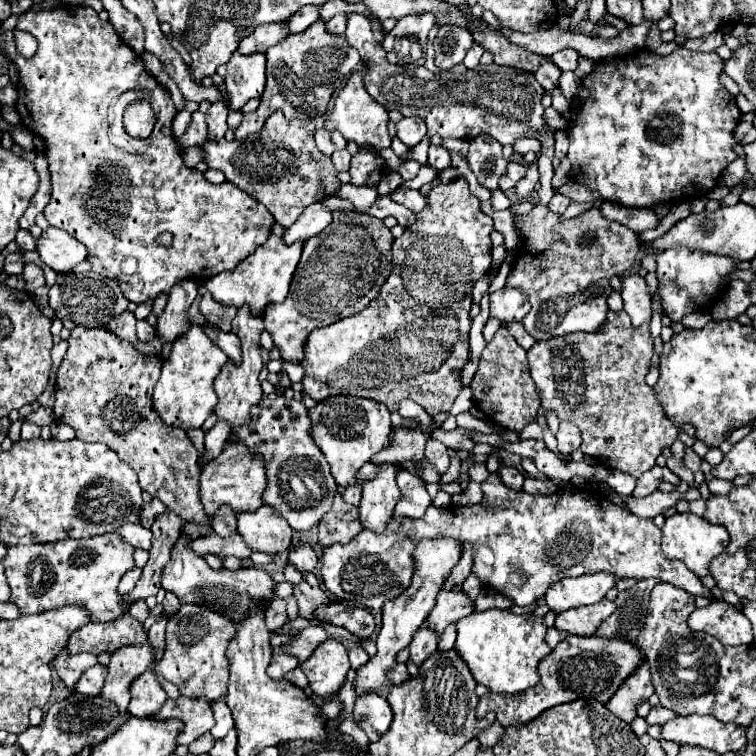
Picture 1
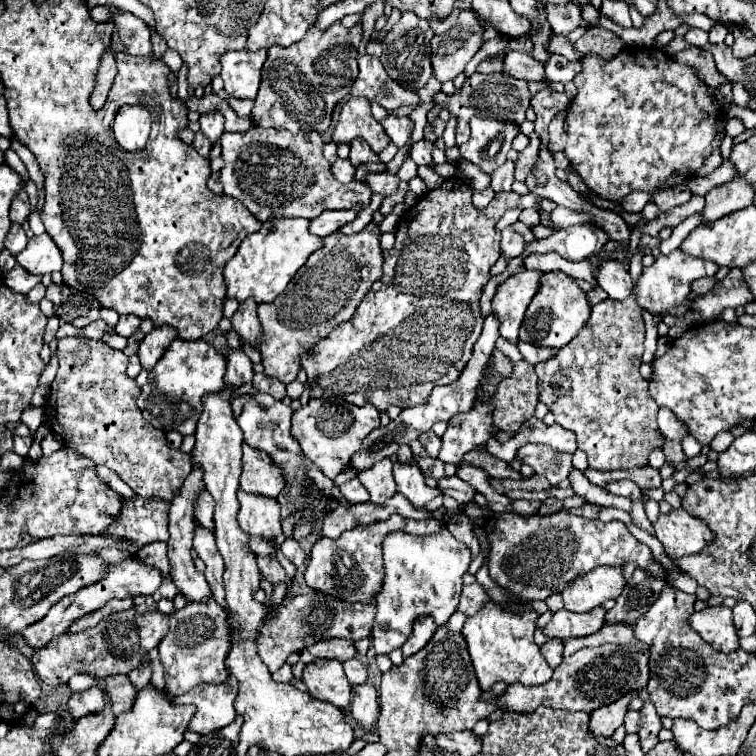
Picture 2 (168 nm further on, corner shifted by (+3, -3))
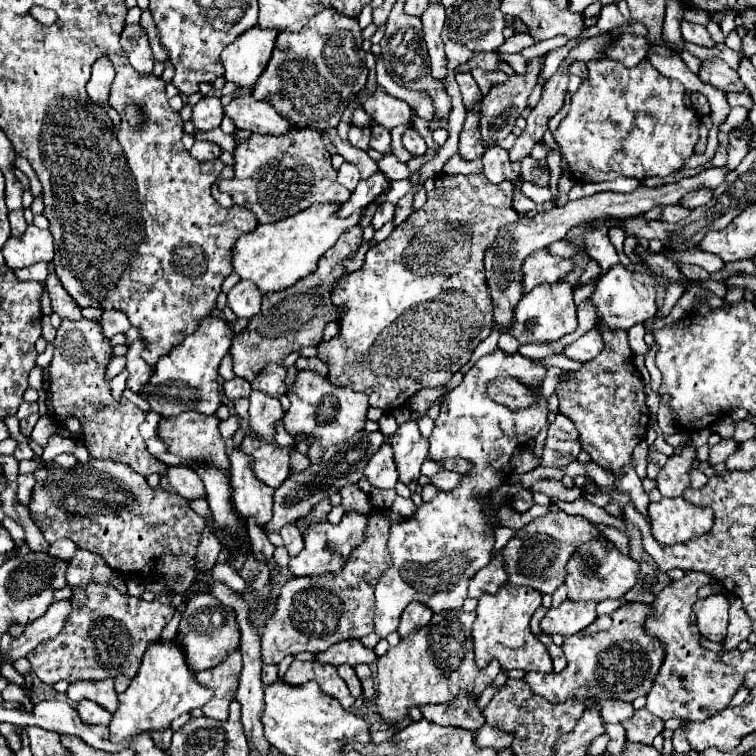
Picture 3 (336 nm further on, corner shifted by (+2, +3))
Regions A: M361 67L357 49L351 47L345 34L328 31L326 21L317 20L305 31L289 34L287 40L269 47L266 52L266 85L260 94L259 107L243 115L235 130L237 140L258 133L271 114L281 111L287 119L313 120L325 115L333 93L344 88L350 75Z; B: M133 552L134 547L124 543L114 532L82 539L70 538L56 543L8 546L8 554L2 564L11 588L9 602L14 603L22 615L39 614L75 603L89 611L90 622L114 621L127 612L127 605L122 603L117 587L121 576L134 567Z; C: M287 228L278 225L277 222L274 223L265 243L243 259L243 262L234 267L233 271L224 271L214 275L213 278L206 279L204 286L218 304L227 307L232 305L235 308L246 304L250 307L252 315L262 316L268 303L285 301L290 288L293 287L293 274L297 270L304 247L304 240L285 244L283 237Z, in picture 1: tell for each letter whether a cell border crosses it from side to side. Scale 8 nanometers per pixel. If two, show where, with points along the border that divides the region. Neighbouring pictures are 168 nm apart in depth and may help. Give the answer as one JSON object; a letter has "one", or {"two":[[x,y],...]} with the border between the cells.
{"A":"one","B":"one","C":"one"}

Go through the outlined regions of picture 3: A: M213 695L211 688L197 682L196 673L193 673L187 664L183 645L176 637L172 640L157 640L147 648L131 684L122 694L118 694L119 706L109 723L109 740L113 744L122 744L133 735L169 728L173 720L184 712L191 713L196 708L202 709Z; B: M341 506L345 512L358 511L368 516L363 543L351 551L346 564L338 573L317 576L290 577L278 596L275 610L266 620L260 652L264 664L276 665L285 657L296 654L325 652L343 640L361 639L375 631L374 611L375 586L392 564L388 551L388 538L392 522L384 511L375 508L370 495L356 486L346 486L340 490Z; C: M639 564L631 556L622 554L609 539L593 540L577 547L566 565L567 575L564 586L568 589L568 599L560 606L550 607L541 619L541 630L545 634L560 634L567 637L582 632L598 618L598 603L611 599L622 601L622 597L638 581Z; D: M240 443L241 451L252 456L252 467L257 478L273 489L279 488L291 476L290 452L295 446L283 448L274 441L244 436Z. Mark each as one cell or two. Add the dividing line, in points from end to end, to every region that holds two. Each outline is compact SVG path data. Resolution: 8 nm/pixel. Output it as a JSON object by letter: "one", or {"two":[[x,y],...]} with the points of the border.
{"A":"one","B":"one","C":{"two":[[567,599],[592,600],[597,603]]},"D":"one"}

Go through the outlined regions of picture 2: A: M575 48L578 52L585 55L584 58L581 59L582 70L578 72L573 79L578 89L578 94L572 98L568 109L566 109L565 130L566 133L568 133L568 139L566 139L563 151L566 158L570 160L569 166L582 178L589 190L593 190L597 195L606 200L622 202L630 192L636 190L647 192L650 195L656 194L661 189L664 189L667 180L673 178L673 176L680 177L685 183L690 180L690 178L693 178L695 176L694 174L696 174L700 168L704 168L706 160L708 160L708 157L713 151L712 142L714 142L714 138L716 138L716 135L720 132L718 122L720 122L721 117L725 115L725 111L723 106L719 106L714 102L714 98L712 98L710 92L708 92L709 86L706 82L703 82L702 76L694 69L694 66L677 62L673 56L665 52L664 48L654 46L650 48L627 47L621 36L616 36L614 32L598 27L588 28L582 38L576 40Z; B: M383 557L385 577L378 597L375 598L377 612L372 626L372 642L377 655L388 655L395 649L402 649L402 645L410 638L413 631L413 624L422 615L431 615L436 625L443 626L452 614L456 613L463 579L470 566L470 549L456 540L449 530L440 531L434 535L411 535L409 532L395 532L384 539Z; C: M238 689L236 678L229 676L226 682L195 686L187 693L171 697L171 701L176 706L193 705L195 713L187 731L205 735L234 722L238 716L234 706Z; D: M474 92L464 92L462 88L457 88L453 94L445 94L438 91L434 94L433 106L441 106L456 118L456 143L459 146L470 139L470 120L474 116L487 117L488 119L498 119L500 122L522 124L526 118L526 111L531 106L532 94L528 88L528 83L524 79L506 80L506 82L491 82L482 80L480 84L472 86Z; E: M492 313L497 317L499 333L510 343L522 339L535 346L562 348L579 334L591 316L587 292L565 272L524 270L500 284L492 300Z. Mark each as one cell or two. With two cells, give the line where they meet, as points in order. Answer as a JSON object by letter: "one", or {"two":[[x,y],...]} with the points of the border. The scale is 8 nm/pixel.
{"A":{"two":[[625,45],[619,52],[608,58],[595,53],[585,55]]},"B":"one","C":"one","D":"one","E":{"two":[[542,273],[538,289],[525,310],[518,331],[519,338]]}}

